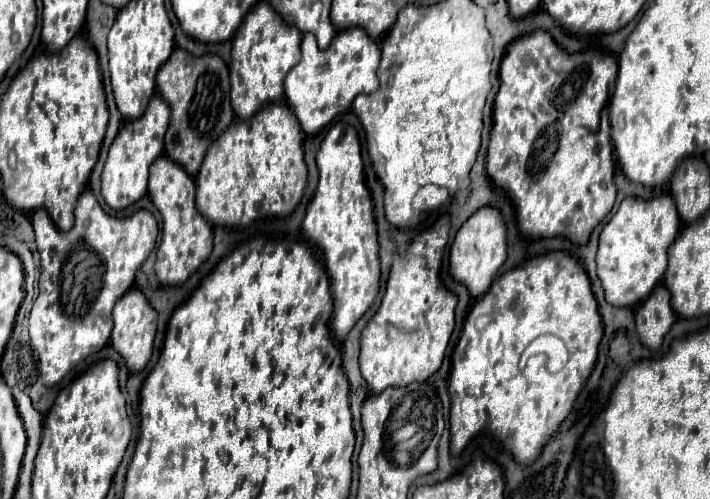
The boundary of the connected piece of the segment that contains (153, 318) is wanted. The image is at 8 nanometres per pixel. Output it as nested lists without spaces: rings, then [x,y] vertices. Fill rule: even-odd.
[[[131,287],[123,297],[117,299],[113,307],[113,333],[111,333],[111,345],[119,355],[125,359],[129,371],[141,371],[145,369],[147,361],[151,359],[153,339],[155,339],[155,327],[157,327],[157,311],[151,307],[147,297],[141,289]]]

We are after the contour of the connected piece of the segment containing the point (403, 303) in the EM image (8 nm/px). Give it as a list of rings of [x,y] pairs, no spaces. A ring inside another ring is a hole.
[[[447,213],[437,217],[433,227],[421,233],[423,237],[415,237],[413,243],[393,255],[381,305],[365,325],[361,339],[361,375],[373,393],[413,381],[427,381],[441,367],[447,341],[455,327],[457,307],[457,295],[447,291],[439,277],[443,249],[449,241],[449,223],[451,217]]]

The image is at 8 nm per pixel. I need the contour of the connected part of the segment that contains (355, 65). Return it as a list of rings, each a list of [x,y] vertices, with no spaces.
[[[351,27],[339,31],[331,41],[329,49],[319,51],[315,35],[305,33],[301,41],[301,59],[285,77],[285,99],[291,111],[299,119],[307,135],[323,129],[335,115],[347,111],[359,93],[371,93],[379,89],[377,69],[379,69],[381,49],[361,27]]]

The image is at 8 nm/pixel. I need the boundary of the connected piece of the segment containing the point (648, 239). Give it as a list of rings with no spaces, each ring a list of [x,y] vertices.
[[[671,195],[653,199],[625,197],[609,223],[599,235],[597,275],[605,291],[607,303],[615,307],[635,307],[663,281],[667,269],[667,249],[679,233],[679,213]]]

